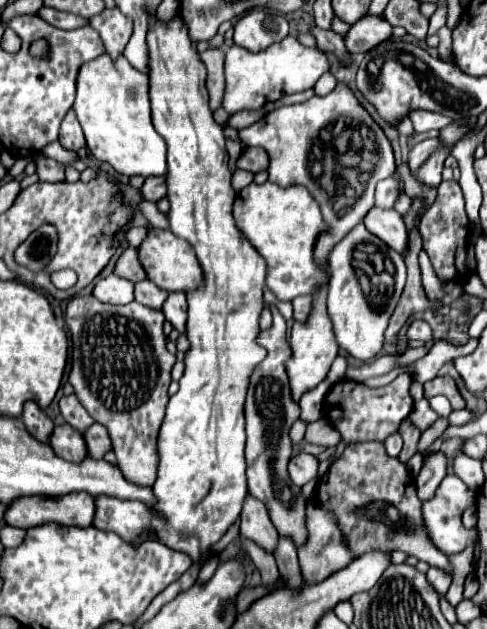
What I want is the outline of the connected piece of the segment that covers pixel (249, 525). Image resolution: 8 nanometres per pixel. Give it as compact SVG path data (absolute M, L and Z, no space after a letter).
M247 494L243 502L243 510L241 510L241 534L249 540L255 540L267 552L275 550L277 530L265 506L257 502L257 498L251 498L251 494Z

